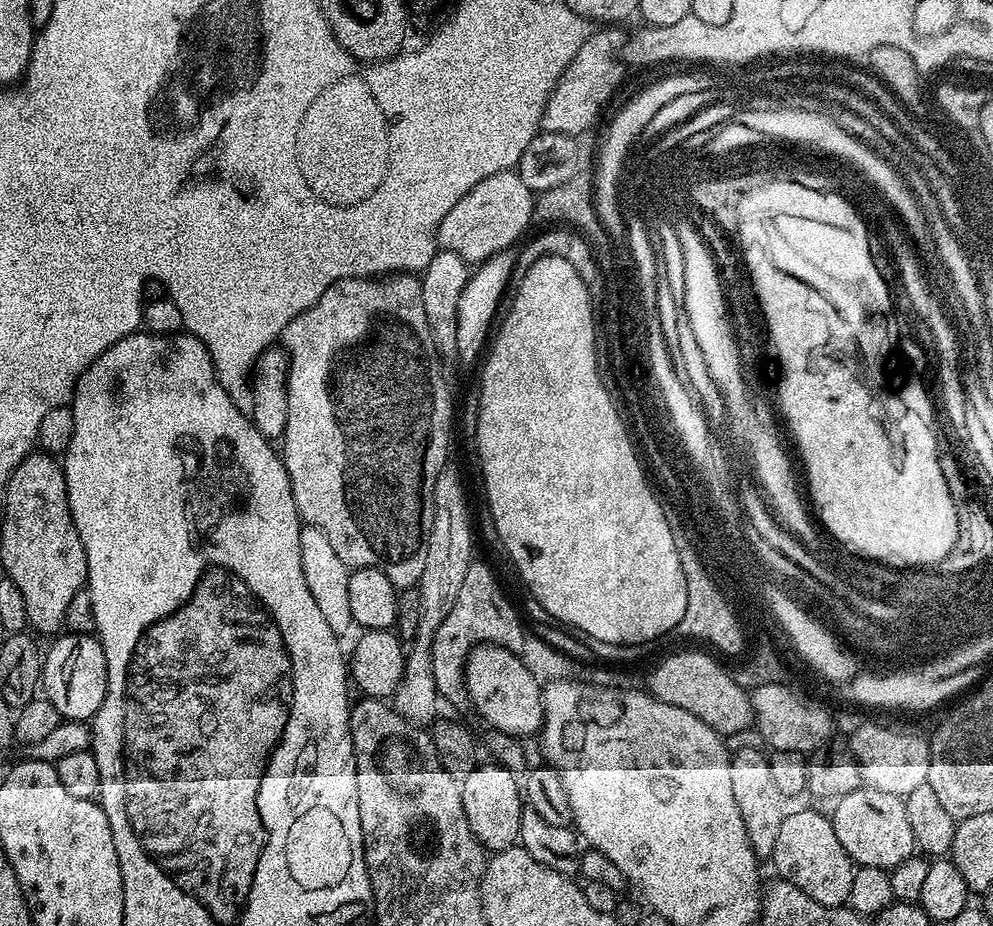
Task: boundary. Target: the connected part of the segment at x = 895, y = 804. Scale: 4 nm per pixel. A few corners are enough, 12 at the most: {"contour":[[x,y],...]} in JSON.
{"contour":[[861,786],[830,812],[853,865],[917,851],[901,797]]}

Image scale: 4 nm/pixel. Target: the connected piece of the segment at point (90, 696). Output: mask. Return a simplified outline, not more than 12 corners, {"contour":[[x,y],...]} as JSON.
{"contour":[[57,635],[42,656],[43,699],[91,721],[106,698],[95,635]]}

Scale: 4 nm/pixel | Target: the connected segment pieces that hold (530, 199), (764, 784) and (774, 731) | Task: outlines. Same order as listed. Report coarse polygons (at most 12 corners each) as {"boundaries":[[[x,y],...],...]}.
{"boundaries":[[[519,171],[482,178],[436,243],[479,266],[533,223]],[[733,751],[734,802],[757,857],[771,857],[786,815],[769,757]],[[779,682],[751,689],[755,731],[777,752],[831,737],[822,705]]]}

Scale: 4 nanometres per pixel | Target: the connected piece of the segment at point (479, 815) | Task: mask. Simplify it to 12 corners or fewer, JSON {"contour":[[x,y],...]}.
{"contour":[[481,763],[460,784],[459,811],[489,853],[520,838],[517,773]]}

